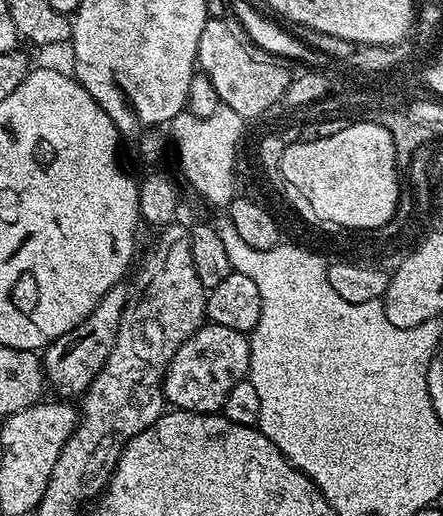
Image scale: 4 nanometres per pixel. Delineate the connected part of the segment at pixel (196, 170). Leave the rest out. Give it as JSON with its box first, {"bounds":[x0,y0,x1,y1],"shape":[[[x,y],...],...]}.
{"bounds":[168,105,245,207],"shape":[[[219,105],[205,119],[182,110],[168,123],[183,175],[210,207],[215,207],[222,199],[224,179],[230,173],[234,158],[240,153],[238,147],[242,141],[244,125],[245,118],[223,105]]]}

